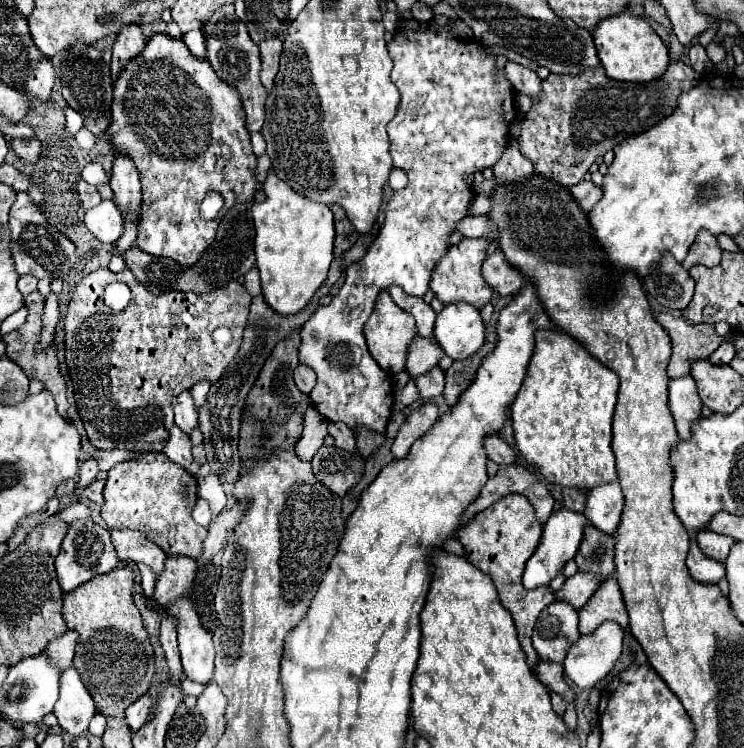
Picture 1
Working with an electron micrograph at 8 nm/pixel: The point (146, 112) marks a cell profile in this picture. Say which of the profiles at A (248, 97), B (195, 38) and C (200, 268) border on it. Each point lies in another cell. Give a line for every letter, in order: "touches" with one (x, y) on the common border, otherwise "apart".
A: touches (234, 89)
B: touches (191, 51)
C: touches (203, 251)

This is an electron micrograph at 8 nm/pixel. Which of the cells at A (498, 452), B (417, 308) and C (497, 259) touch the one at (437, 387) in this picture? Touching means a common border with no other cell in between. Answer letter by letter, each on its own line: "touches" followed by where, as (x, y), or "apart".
A: apart
B: apart
C: apart

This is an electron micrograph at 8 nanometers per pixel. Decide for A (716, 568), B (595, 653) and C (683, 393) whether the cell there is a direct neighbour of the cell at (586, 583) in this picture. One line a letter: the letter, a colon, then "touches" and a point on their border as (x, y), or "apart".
A: apart
B: apart
C: apart

